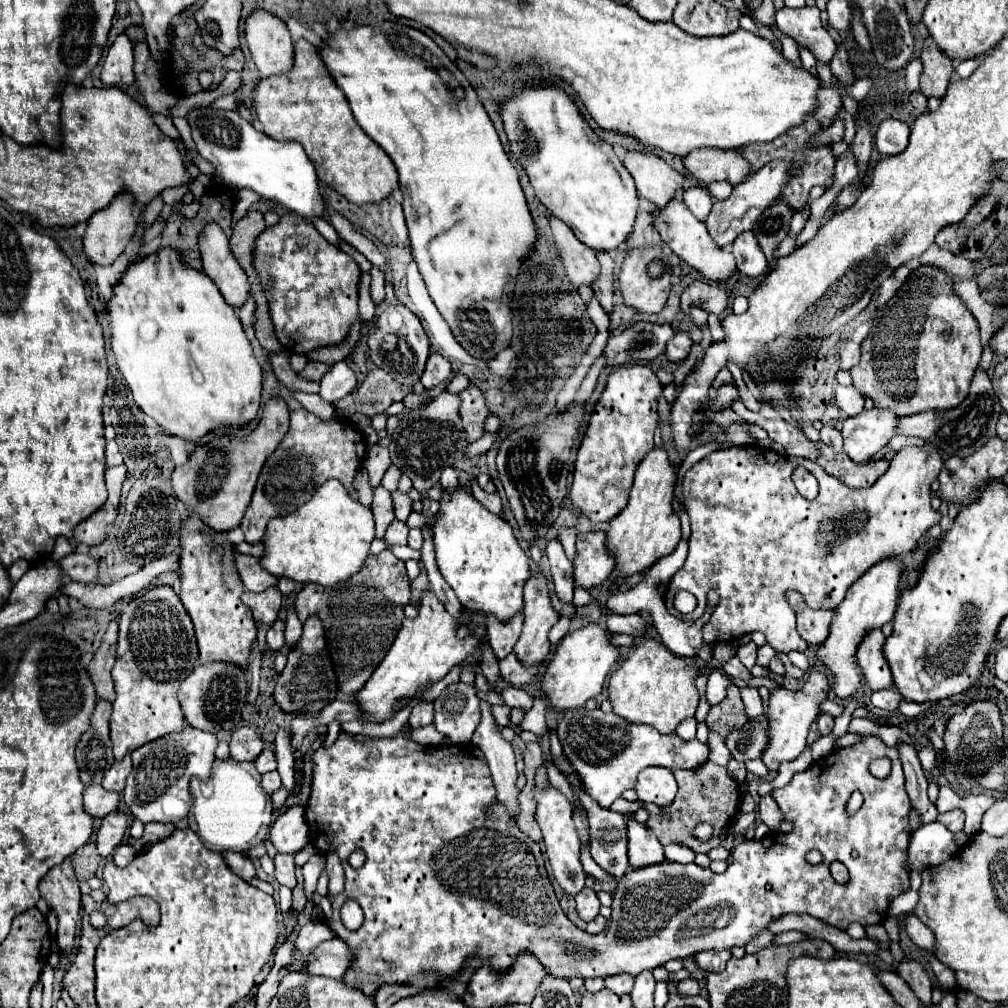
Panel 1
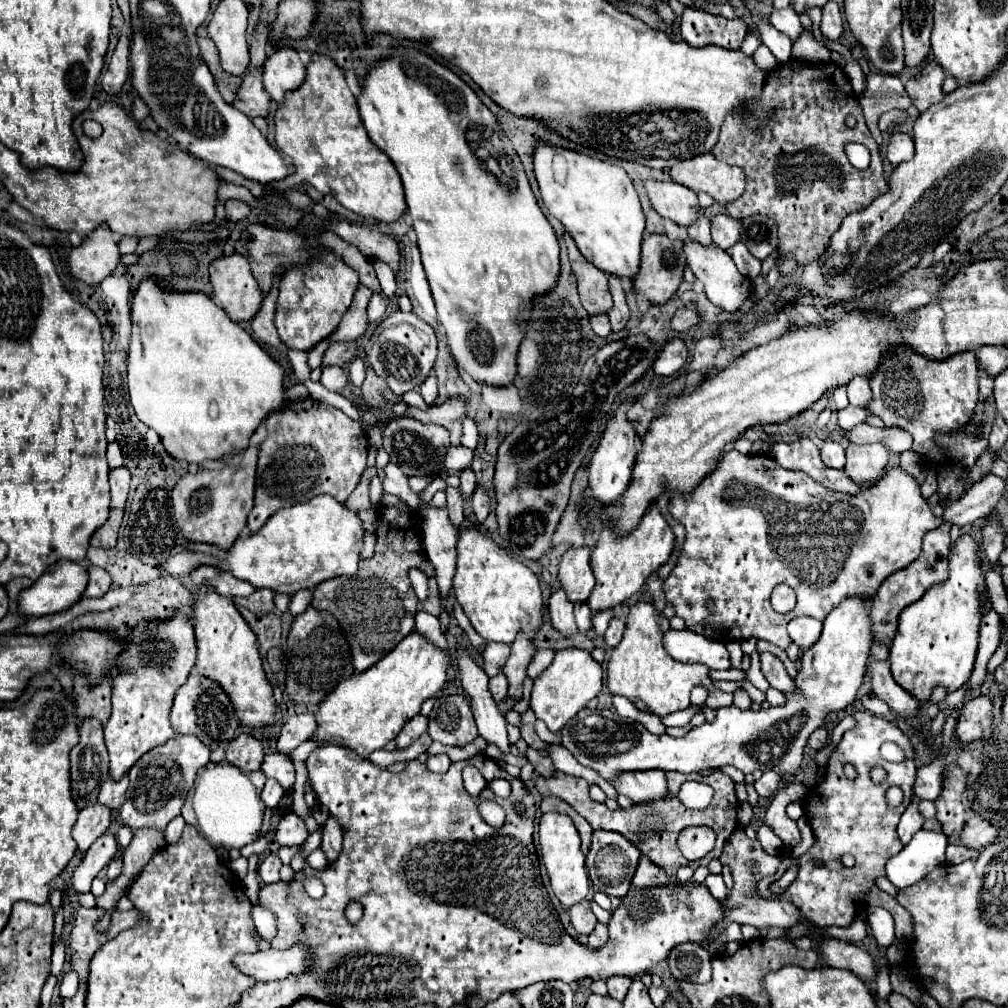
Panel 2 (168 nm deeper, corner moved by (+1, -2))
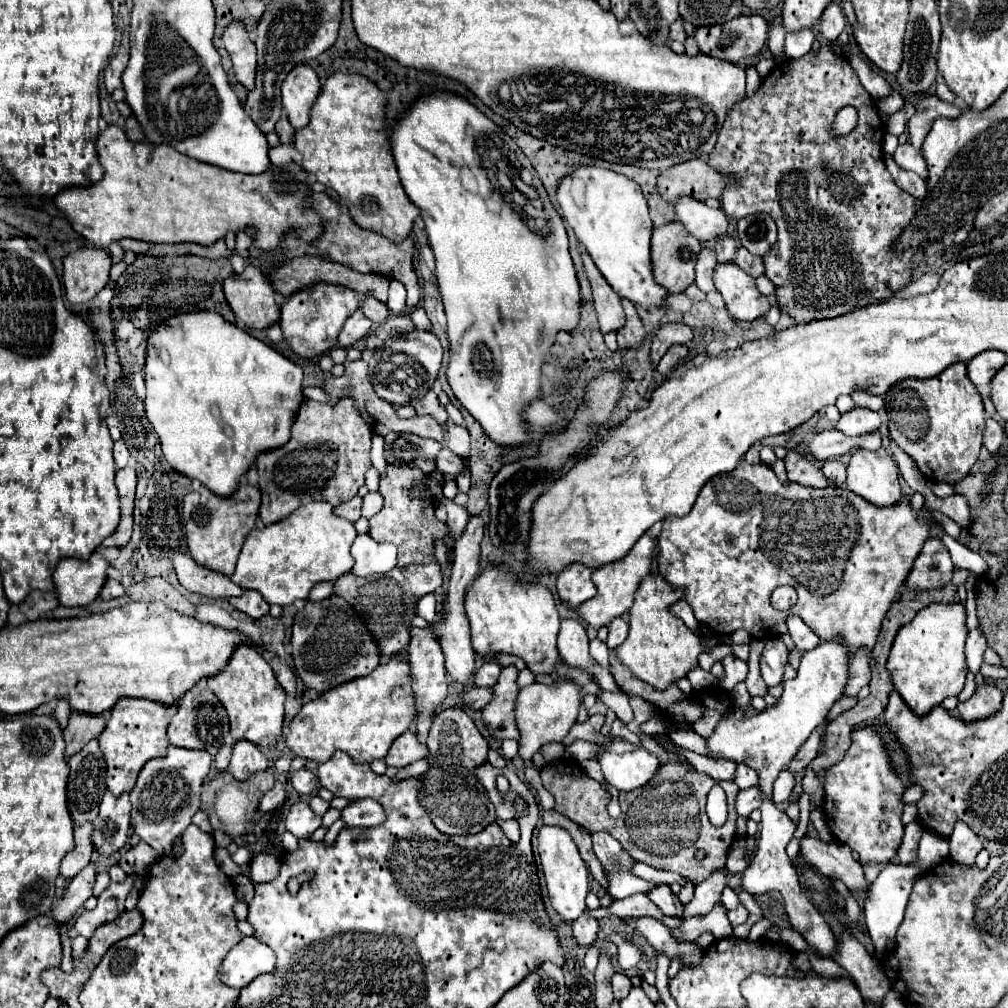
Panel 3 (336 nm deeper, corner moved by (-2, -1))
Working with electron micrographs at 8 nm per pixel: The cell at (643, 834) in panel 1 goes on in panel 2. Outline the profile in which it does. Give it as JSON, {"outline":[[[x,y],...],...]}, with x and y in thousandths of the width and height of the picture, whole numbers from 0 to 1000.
{"outline":[[[637,847],[635,853],[633,853],[631,867],[627,871],[627,879],[645,881],[645,879],[651,879],[651,877],[663,877],[663,869],[655,859],[651,859],[643,849]]]}

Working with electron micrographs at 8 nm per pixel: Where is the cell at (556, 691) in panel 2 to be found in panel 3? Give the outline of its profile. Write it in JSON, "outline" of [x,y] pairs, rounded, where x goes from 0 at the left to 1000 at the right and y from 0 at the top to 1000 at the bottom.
{"outline":[[[553,676],[551,680],[529,678],[519,682],[511,695],[511,715],[515,723],[515,749],[527,753],[541,737],[557,737],[572,713],[576,699],[576,682],[564,676]]]}

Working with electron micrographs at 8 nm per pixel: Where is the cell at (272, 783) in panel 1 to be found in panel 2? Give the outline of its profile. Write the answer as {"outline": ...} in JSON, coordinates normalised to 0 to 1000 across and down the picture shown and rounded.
{"outline":[[[266,772],[264,778],[262,778],[262,782],[260,782],[260,794],[262,794],[262,798],[266,802],[274,802],[276,796],[278,796],[278,792],[280,792],[280,788],[282,788],[282,782],[274,774]]]}

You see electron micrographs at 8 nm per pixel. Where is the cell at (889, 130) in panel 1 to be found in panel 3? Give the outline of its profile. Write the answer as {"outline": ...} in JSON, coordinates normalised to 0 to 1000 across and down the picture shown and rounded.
{"outline":[[[898,142],[898,144],[892,144],[890,150],[886,152],[886,158],[888,162],[894,166],[894,168],[902,168],[902,170],[908,170],[916,180],[920,178],[920,166],[918,166],[918,158],[914,156],[912,150],[908,150],[904,146],[904,142]]]}

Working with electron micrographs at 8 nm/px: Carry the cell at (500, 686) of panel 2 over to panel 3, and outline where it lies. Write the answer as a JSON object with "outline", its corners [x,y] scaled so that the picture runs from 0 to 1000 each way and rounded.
{"outline":[[[461,682],[457,695],[463,703],[479,703],[487,695],[489,686],[485,682]]]}

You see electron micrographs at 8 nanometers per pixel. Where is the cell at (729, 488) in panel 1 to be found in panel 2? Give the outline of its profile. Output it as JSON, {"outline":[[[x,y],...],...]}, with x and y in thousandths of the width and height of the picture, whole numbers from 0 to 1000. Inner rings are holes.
{"outline":[[[724,446],[712,454],[710,464],[698,472],[687,488],[669,488],[665,494],[665,508],[679,520],[681,538],[669,565],[659,575],[657,585],[663,599],[669,601],[671,611],[675,611],[683,623],[700,633],[722,637],[748,631],[780,645],[786,639],[780,627],[780,619],[786,613],[806,611],[810,615],[817,615],[821,607],[833,599],[833,595],[849,591],[849,587],[867,591],[877,573],[901,562],[913,550],[913,538],[921,526],[931,524],[936,516],[958,522],[980,514],[994,494],[996,484],[996,474],[980,470],[974,480],[964,482],[958,492],[944,500],[944,504],[940,504],[934,514],[925,510],[913,488],[911,476],[893,462],[881,464],[871,480],[857,484],[851,492],[843,492],[810,480],[810,476],[794,466],[776,464],[766,452],[738,452],[732,446]],[[774,577],[786,581],[792,589],[790,603],[780,609],[772,608],[764,601],[764,589]],[[704,593],[710,597],[708,609],[698,603],[698,597]]]}

